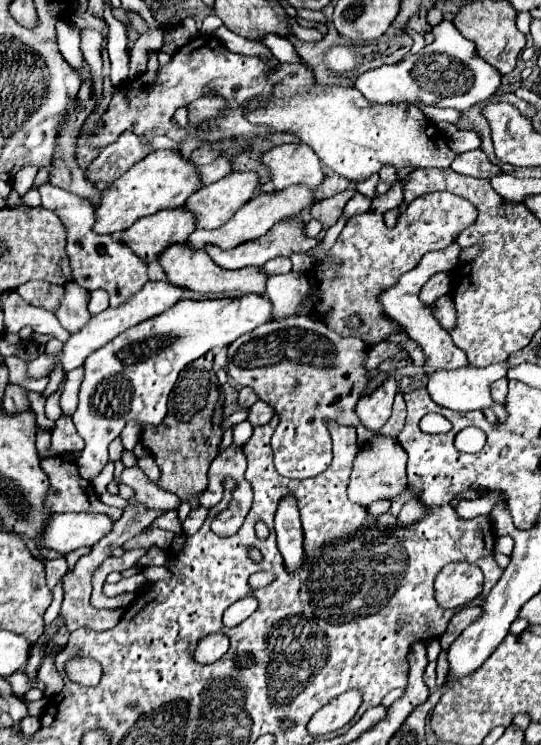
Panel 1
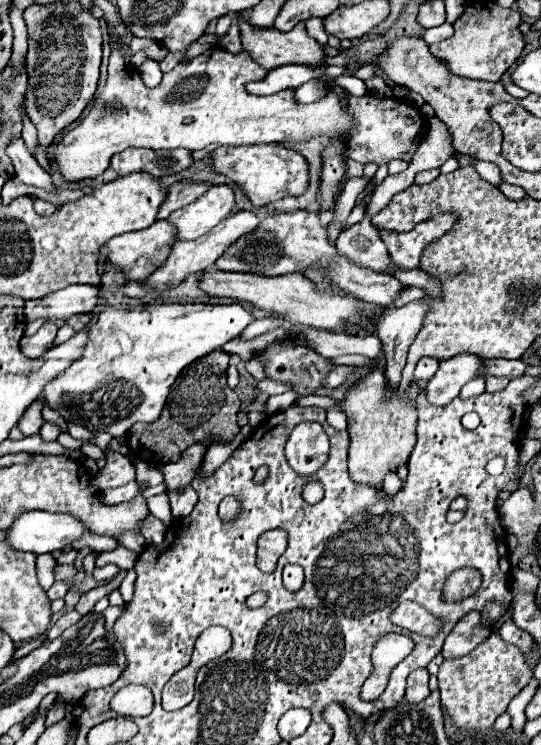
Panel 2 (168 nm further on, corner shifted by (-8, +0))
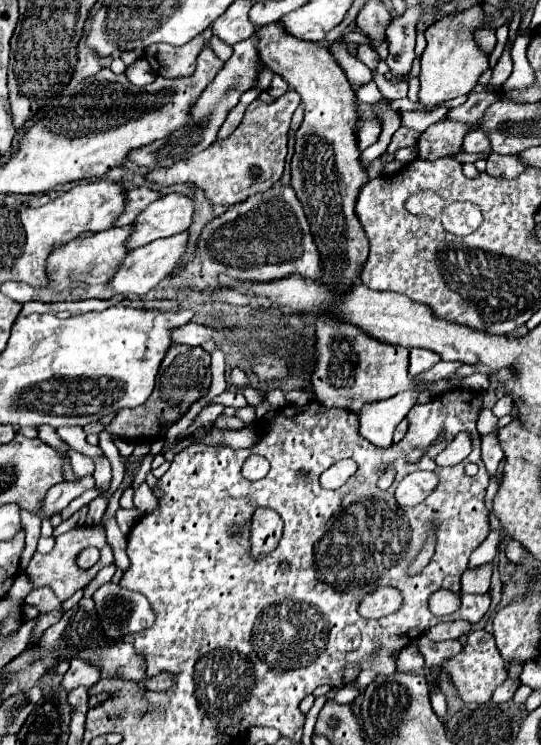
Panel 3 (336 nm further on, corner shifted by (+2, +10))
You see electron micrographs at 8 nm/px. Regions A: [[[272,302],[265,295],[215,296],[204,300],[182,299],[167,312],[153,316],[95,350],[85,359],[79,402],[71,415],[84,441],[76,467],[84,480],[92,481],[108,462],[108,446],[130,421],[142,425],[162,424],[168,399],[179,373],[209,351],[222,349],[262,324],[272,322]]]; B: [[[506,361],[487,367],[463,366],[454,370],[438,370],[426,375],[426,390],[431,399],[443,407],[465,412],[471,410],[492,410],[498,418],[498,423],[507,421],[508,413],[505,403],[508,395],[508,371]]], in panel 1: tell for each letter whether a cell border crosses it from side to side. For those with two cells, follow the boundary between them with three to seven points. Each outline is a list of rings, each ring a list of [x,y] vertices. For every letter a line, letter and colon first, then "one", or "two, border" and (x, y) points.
A: one
B: two, border (505, 377), (503, 376), (498, 379), (489, 388), (490, 396), (496, 402), (503, 405)

